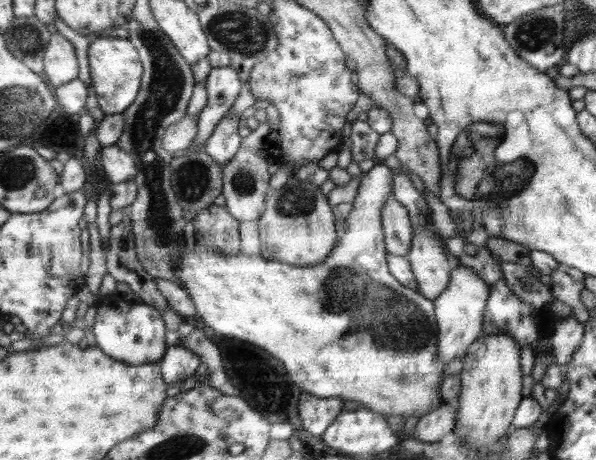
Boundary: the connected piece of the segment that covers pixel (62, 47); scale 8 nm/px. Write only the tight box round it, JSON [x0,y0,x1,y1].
[43,34,78,88]

